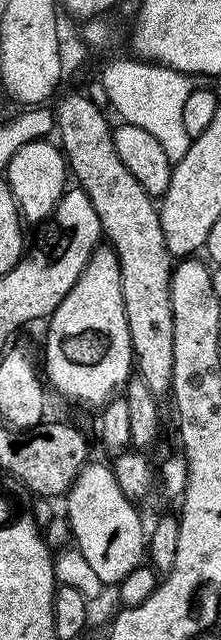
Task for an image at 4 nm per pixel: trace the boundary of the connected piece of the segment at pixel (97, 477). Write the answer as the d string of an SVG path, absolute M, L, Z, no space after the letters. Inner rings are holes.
M93 460L85 465L79 476L75 476L64 502L72 541L106 587L116 587L146 561L147 526L141 523L141 514L133 507L136 505L123 496L119 480L115 480L112 469L106 463L104 466Z

